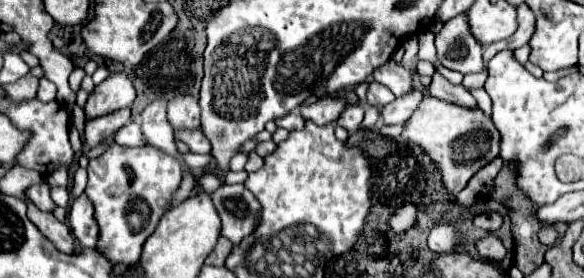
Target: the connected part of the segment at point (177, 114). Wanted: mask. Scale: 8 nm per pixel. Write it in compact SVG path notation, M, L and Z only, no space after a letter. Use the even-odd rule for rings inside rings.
M180 94L168 102L168 120L174 128L198 128L200 106L192 94Z

